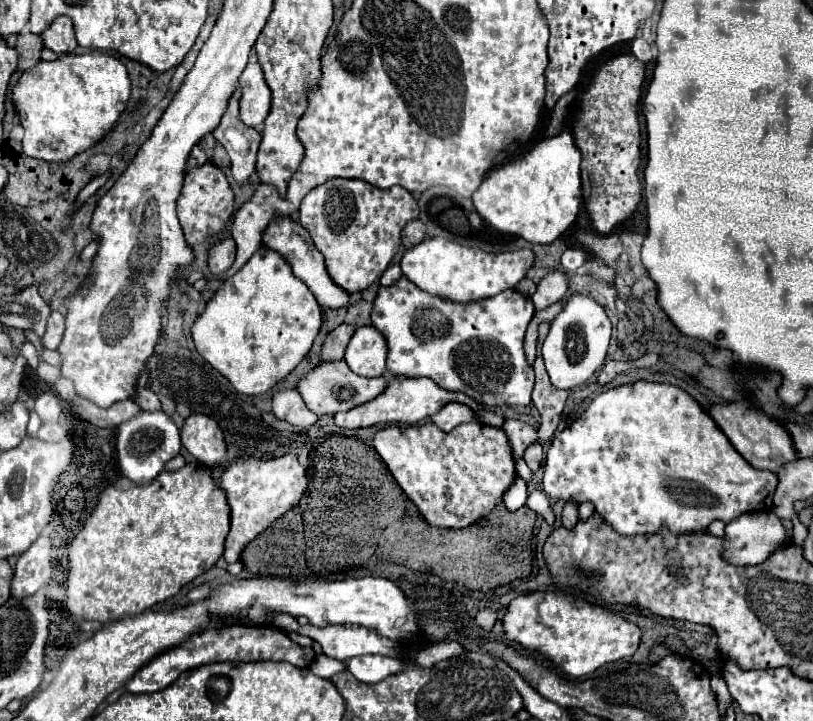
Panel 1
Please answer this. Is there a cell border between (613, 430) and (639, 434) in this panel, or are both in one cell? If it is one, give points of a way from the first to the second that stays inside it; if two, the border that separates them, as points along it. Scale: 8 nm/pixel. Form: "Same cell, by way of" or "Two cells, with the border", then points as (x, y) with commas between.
Same cell, by way of (613, 429)

